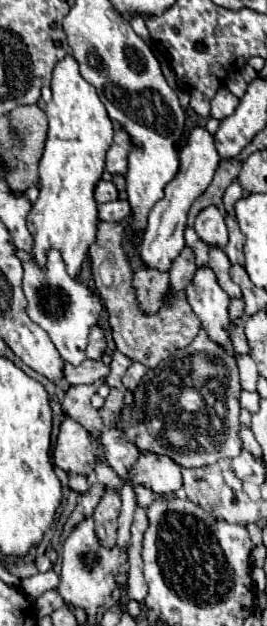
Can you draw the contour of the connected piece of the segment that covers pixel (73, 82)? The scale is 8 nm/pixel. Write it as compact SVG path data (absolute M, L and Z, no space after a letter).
M71 55L57 63L51 91L53 99L45 105L49 131L39 163L41 193L27 215L27 227L35 239L33 253L39 265L45 263L45 253L55 247L61 251L69 275L75 277L87 257L89 245L97 235L99 211L93 191L105 169L105 153L113 143L113 125L105 105L97 97L97 91L79 75L77 61Z

